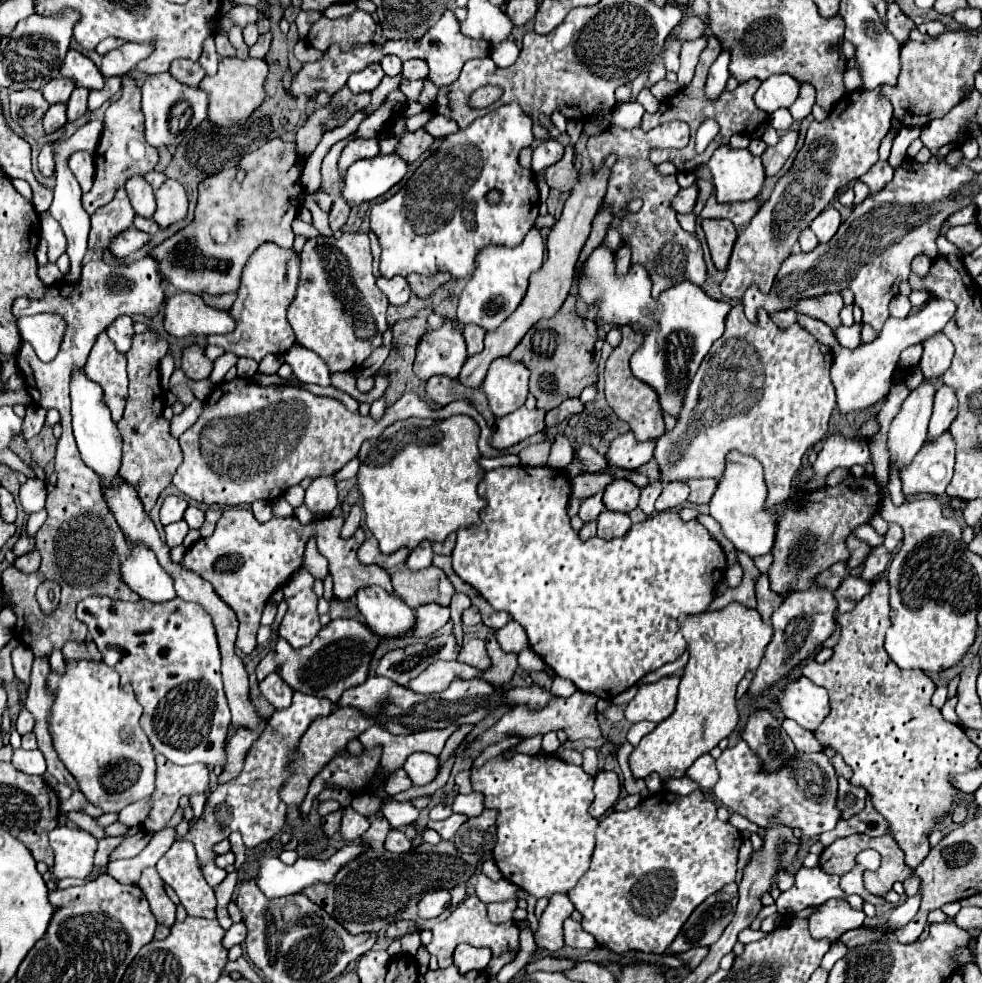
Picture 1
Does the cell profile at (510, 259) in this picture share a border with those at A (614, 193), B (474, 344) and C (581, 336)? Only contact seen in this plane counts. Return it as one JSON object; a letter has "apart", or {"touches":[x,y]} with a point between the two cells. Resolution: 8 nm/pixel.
{"A":"apart","B":{"touches":[477,325]},"C":"apart"}

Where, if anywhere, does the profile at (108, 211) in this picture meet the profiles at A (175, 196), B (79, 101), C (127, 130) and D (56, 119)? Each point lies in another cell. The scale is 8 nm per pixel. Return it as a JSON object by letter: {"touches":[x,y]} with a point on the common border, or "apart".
{"A":"apart","B":"apart","C":{"touches":[107,203]},"D":"apart"}

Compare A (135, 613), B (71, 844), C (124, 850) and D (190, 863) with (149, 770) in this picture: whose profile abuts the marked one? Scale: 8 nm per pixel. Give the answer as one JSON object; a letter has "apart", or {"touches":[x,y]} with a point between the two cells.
{"A":{"touches":[135,699]},"B":"apart","C":"apart","D":"apart"}

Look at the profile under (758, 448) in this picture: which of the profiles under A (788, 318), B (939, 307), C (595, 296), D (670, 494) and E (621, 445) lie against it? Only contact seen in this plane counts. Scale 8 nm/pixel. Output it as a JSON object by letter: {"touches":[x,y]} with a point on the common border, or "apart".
{"A":{"touches":[777,324]},"B":{"touches":[831,380]},"C":{"touches":[701,362]},"D":{"touches":[674,480]},"E":{"touches":[654,448]}}

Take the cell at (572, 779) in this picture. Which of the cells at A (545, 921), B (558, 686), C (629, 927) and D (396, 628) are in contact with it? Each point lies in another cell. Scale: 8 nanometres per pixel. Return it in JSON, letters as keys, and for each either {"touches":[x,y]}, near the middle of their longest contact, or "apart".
{"A":{"touches":[557,893]},"B":"apart","C":{"touches":[589,860]},"D":"apart"}

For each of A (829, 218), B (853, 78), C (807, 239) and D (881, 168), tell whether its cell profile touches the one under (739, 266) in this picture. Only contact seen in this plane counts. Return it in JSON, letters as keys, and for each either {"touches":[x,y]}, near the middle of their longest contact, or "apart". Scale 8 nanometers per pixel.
{"A":{"touches":[817,215]},"B":{"touches":[854,89]},"C":{"touches":[800,231]},"D":{"touches":[869,169]}}

